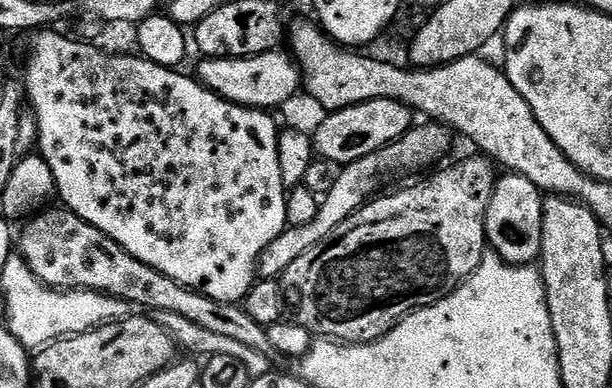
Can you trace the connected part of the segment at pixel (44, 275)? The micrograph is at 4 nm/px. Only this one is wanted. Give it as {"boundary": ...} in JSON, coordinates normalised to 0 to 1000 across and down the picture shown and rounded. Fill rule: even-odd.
{"boundary":[[[78,531],[60,546],[29,598],[29,649],[44,670],[52,698],[78,735],[93,747],[149,747],[168,753],[172,763],[191,763],[209,776],[211,786],[230,784],[230,796],[257,804],[297,809],[317,840],[343,851],[343,861],[363,861],[369,871],[384,871],[399,892],[415,902],[438,907],[438,848],[433,838],[408,820],[404,791],[376,778],[356,778],[337,758],[306,742],[284,716],[271,716],[258,696],[225,675],[186,613],[167,603],[147,572],[127,562],[113,536]]]}

